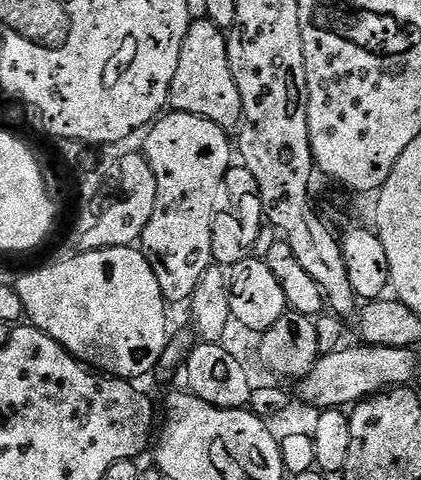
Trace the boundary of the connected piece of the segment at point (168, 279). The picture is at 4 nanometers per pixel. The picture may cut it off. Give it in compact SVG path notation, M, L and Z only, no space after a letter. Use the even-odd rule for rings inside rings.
M169 111L161 115L147 129L146 135L142 151L150 162L150 170L154 170L154 182L158 182L158 202L154 202L154 218L150 218L142 237L142 251L158 278L165 301L169 305L180 304L183 300L185 303L191 301L198 282L202 282L202 274L214 264L212 223L218 211L220 188L234 164L234 144L228 141L229 133L225 129L198 114L185 112Z

